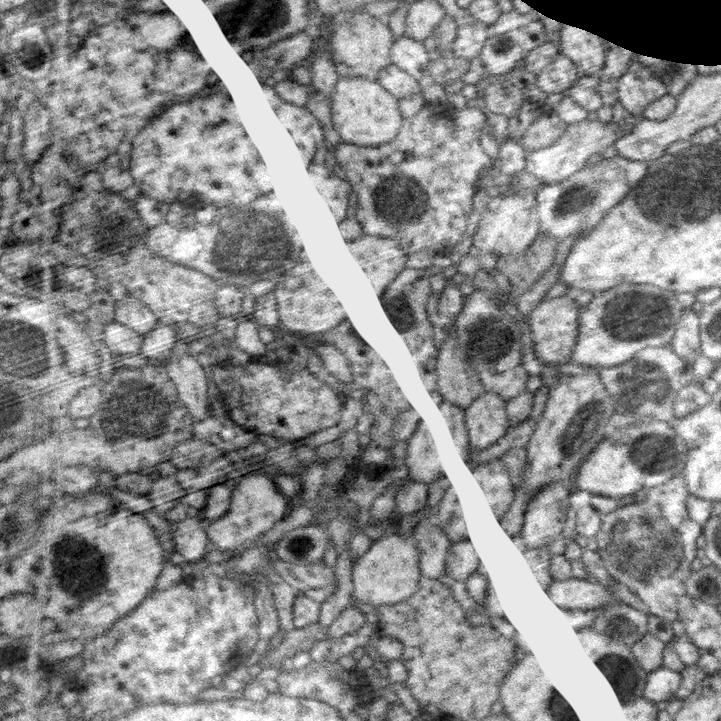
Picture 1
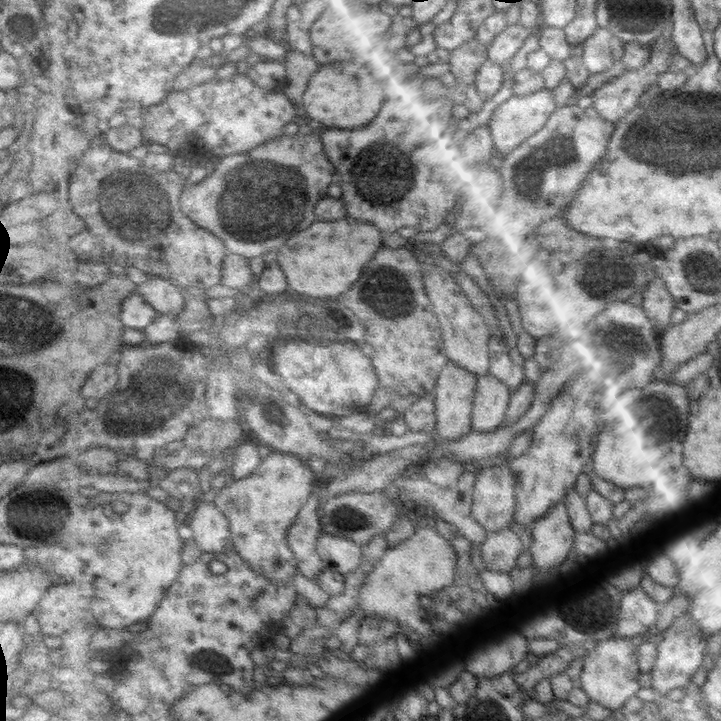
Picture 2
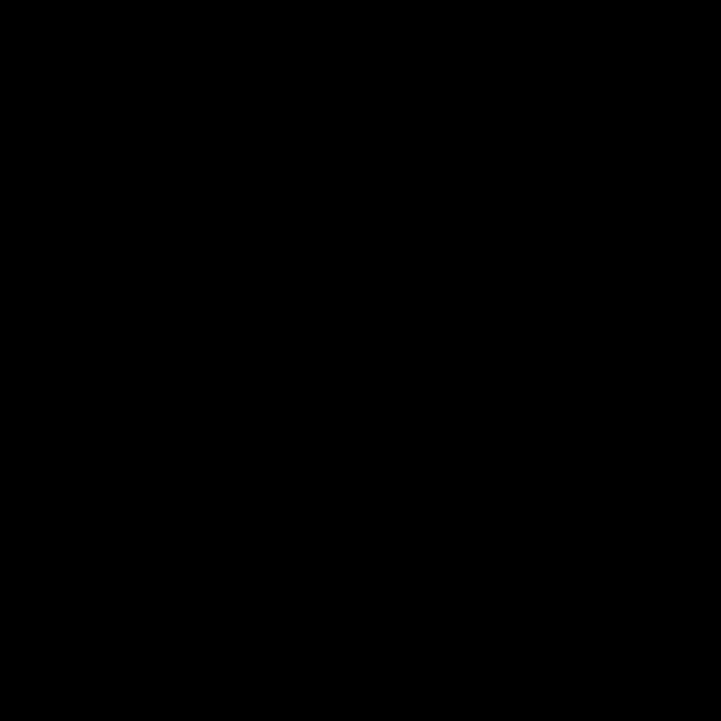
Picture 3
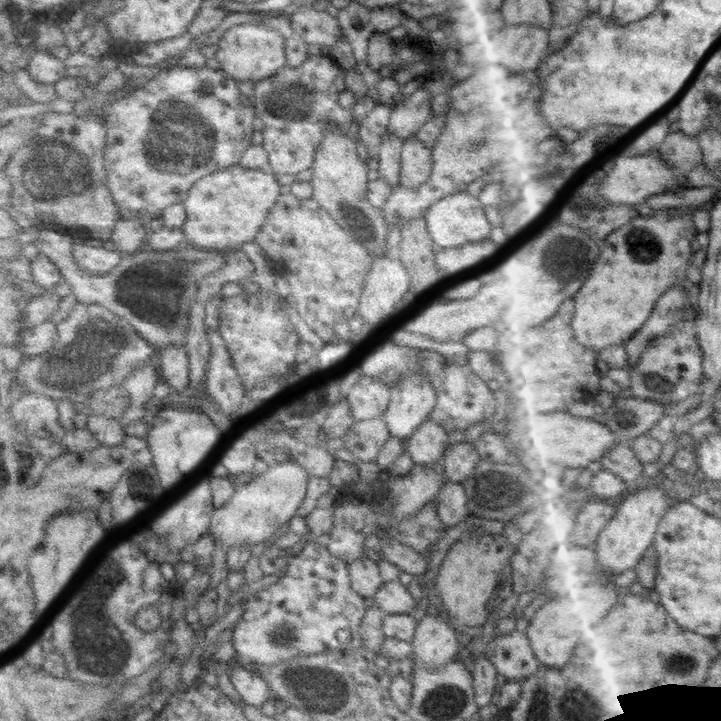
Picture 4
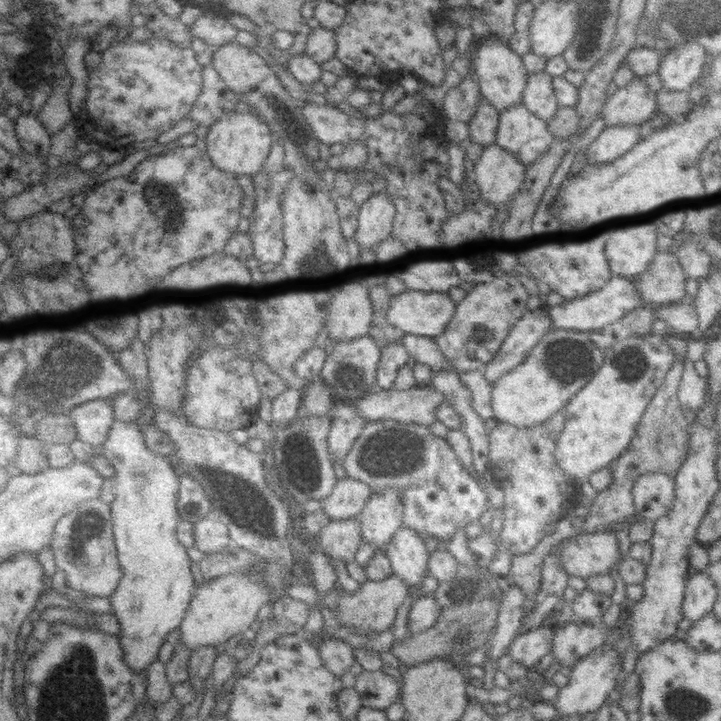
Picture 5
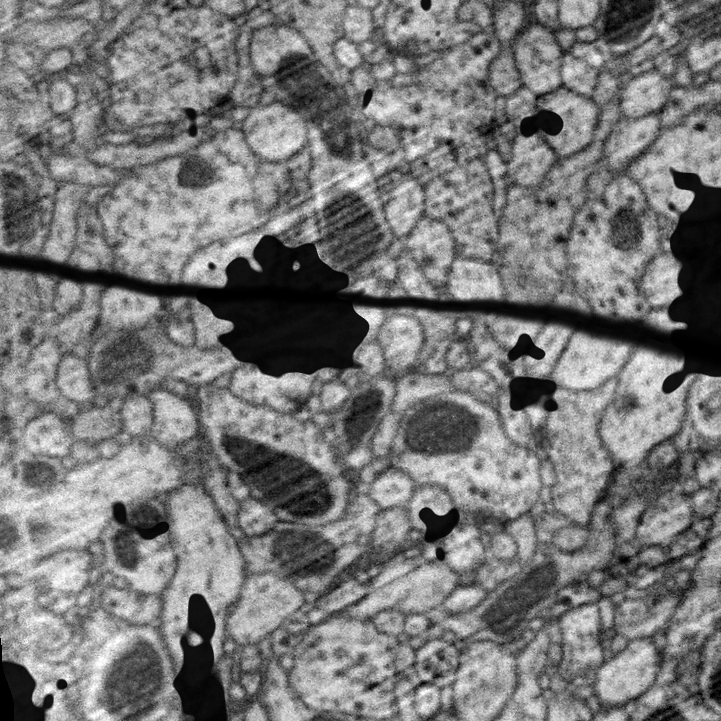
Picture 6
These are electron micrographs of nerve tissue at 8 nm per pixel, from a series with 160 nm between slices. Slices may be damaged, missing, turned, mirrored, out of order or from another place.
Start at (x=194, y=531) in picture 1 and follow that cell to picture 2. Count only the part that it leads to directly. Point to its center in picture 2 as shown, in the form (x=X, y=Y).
(x=211, y=529)

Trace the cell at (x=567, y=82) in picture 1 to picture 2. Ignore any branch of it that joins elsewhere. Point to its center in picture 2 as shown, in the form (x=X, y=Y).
(x=511, y=41)

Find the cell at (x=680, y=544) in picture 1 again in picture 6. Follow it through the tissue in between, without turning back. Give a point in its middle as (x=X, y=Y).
(x=572, y=438)

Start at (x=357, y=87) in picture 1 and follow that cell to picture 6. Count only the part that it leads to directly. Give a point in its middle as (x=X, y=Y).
(x=277, y=132)

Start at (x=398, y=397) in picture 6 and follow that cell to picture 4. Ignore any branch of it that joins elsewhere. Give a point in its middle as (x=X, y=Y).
(x=452, y=322)

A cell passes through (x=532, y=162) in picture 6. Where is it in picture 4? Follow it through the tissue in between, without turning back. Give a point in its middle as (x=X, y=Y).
(x=523, y=47)

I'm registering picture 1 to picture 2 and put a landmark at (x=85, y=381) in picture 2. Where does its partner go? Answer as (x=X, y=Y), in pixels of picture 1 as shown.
(x=74, y=398)

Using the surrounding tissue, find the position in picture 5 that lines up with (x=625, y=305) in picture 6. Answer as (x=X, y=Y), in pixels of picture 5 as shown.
(x=582, y=276)

